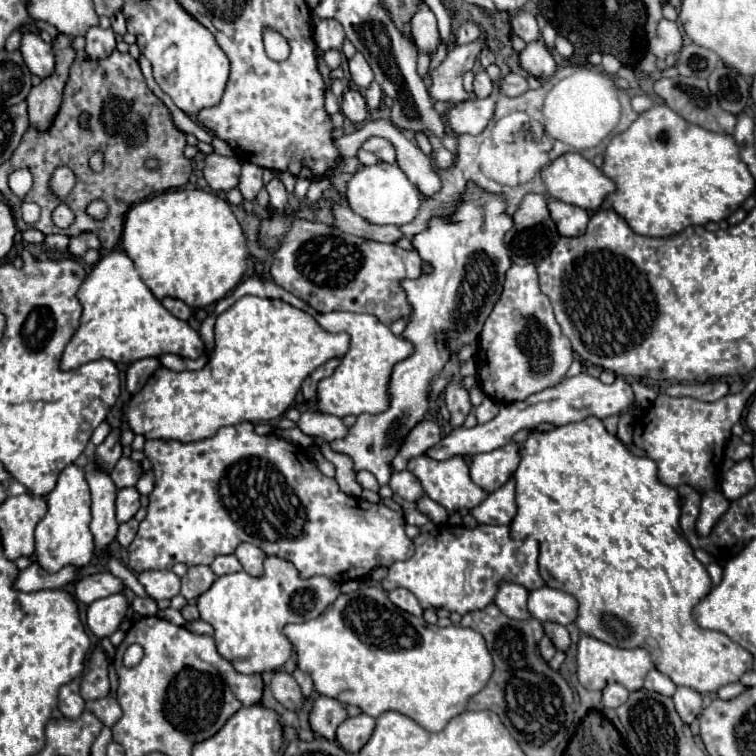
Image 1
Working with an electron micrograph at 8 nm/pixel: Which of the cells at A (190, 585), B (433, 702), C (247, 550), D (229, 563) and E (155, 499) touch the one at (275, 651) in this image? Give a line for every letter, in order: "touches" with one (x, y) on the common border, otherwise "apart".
A: touches (207, 589)
B: touches (305, 621)
C: touches (256, 576)
D: touches (229, 573)
E: touches (298, 572)

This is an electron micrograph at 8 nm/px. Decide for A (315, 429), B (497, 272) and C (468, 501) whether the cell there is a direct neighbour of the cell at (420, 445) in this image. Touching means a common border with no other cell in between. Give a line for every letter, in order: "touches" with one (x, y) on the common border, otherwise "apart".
A: apart
B: touches (402, 441)
C: touches (412, 458)

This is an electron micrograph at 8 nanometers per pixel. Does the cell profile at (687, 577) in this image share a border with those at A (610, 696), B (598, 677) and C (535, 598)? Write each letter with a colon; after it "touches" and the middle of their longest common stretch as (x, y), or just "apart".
A: apart
B: touches (621, 647)
C: touches (570, 595)

